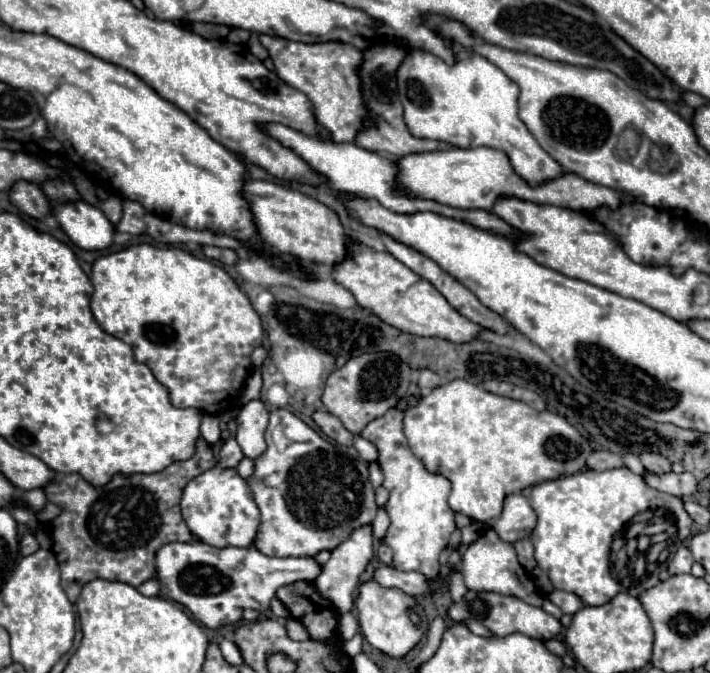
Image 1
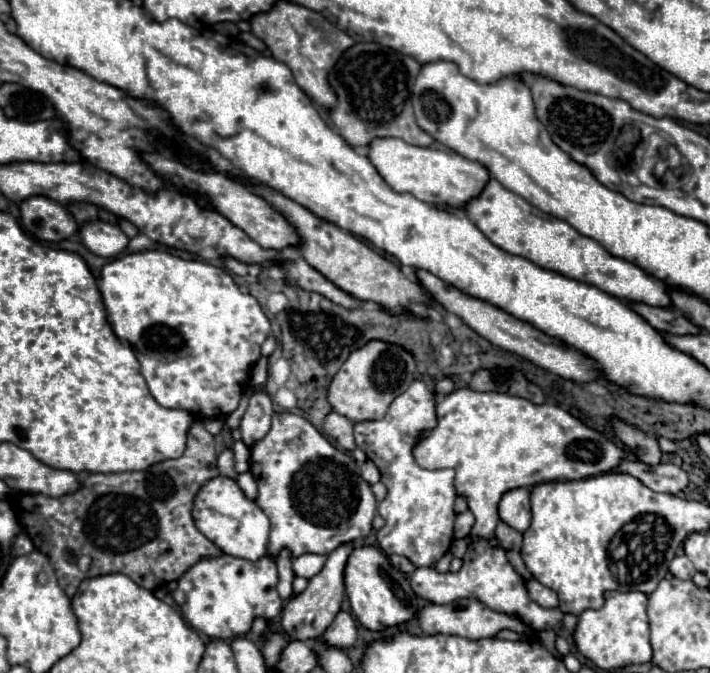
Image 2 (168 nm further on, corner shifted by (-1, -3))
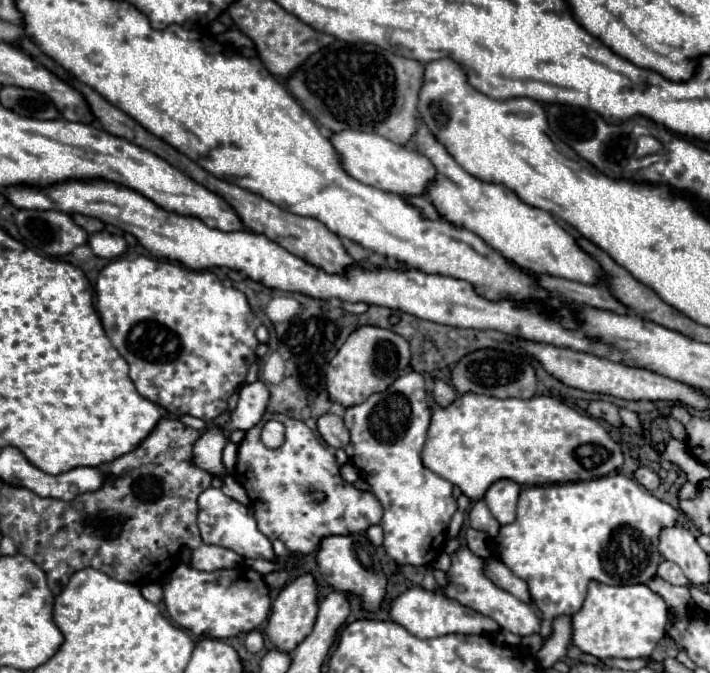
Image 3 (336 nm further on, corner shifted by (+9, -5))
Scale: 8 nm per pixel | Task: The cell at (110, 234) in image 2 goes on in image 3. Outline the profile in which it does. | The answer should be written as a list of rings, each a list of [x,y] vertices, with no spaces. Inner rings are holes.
[[[98,231],[98,233],[88,237],[88,247],[98,257],[114,259],[114,257],[120,257],[124,253],[126,241],[120,235],[112,235],[108,231]]]

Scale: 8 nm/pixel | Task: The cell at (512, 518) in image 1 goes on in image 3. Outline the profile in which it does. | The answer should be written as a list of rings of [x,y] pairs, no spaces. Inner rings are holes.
[[[508,479],[496,481],[486,491],[484,501],[500,525],[508,525],[516,517],[518,495],[520,495],[520,485],[514,481],[508,481]]]

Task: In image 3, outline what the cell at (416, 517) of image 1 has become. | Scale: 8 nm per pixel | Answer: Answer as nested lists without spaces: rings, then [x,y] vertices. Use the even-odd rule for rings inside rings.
[[[416,371],[402,375],[384,393],[370,395],[364,403],[346,409],[344,423],[350,431],[350,443],[348,447],[344,447],[344,451],[360,467],[360,473],[364,473],[362,477],[368,481],[372,493],[376,495],[376,499],[382,503],[384,509],[380,525],[384,529],[386,555],[400,565],[432,563],[438,557],[438,553],[444,549],[446,529],[450,525],[452,515],[456,513],[456,499],[452,497],[452,483],[426,469],[420,461],[420,451],[430,425],[430,405],[426,399],[424,377]]]

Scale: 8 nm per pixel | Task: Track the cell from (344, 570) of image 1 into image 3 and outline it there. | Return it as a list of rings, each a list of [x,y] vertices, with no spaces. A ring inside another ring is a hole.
[[[304,573],[300,577],[296,577],[292,583],[288,583],[280,595],[276,597],[276,601],[272,603],[272,613],[266,625],[266,635],[268,639],[284,653],[290,653],[314,627],[316,621],[316,607],[318,607],[318,587],[316,587],[316,579],[312,577],[312,573]]]

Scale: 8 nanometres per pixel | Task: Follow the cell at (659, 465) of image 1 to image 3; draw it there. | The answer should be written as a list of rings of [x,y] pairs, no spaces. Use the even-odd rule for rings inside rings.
[[[592,401],[588,405],[588,413],[594,417],[594,419],[604,419],[608,421],[612,427],[620,429],[622,427],[622,419],[618,415],[618,407],[608,403],[608,401]]]

